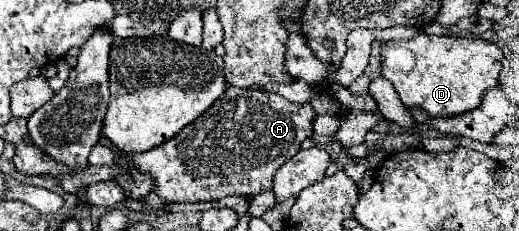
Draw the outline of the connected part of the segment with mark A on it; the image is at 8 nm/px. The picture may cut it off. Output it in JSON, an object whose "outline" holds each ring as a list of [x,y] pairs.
{"outline":[[[227,87],[227,91],[213,103],[201,117],[187,125],[171,141],[147,151],[131,155],[131,161],[147,171],[155,179],[155,193],[163,201],[211,201],[227,195],[257,195],[261,191],[271,191],[271,181],[275,171],[289,161],[301,147],[301,143],[313,133],[315,109],[305,103],[291,103],[281,95],[257,91],[257,89],[239,89]]]}

